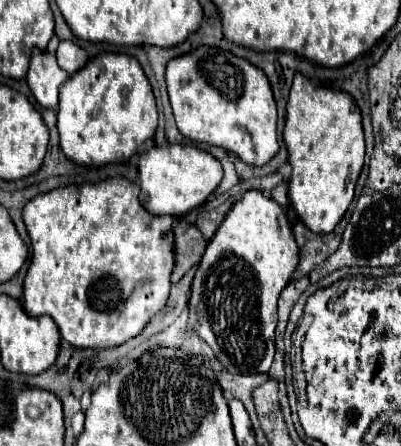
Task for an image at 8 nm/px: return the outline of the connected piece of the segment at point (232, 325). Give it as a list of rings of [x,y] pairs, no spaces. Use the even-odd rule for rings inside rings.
[[[257,189],[245,193],[209,241],[189,297],[191,331],[213,347],[229,373],[269,371],[275,357],[277,299],[297,265],[299,247],[283,207]]]

